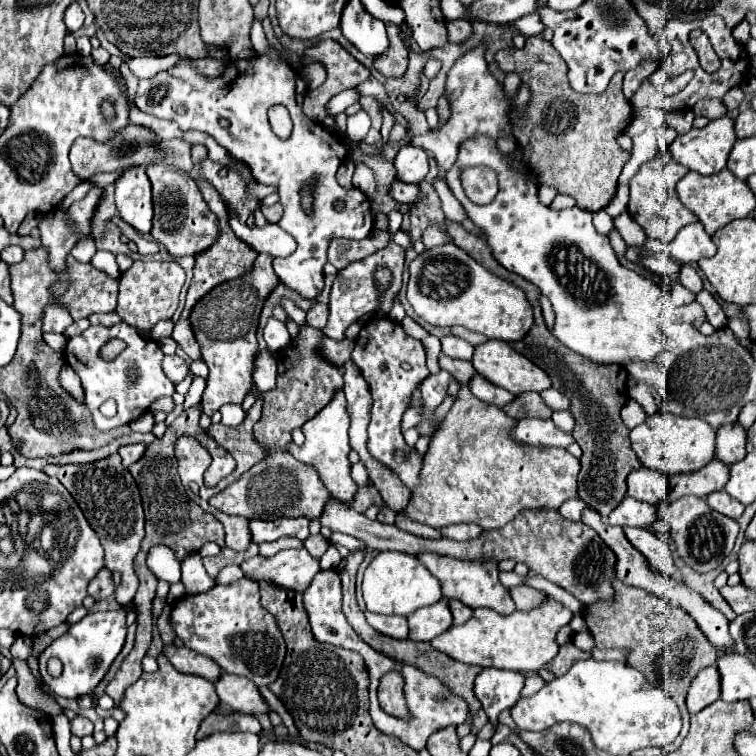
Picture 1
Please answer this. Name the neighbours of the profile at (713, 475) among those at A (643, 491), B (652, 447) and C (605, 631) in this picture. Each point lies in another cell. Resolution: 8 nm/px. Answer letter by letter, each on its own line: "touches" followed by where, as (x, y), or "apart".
A: touches (668, 488)
B: touches (692, 471)
C: apart

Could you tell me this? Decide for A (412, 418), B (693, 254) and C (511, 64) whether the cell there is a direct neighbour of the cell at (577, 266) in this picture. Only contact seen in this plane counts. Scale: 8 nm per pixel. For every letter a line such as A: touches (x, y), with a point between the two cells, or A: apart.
A: apart
B: apart
C: touches (533, 176)

